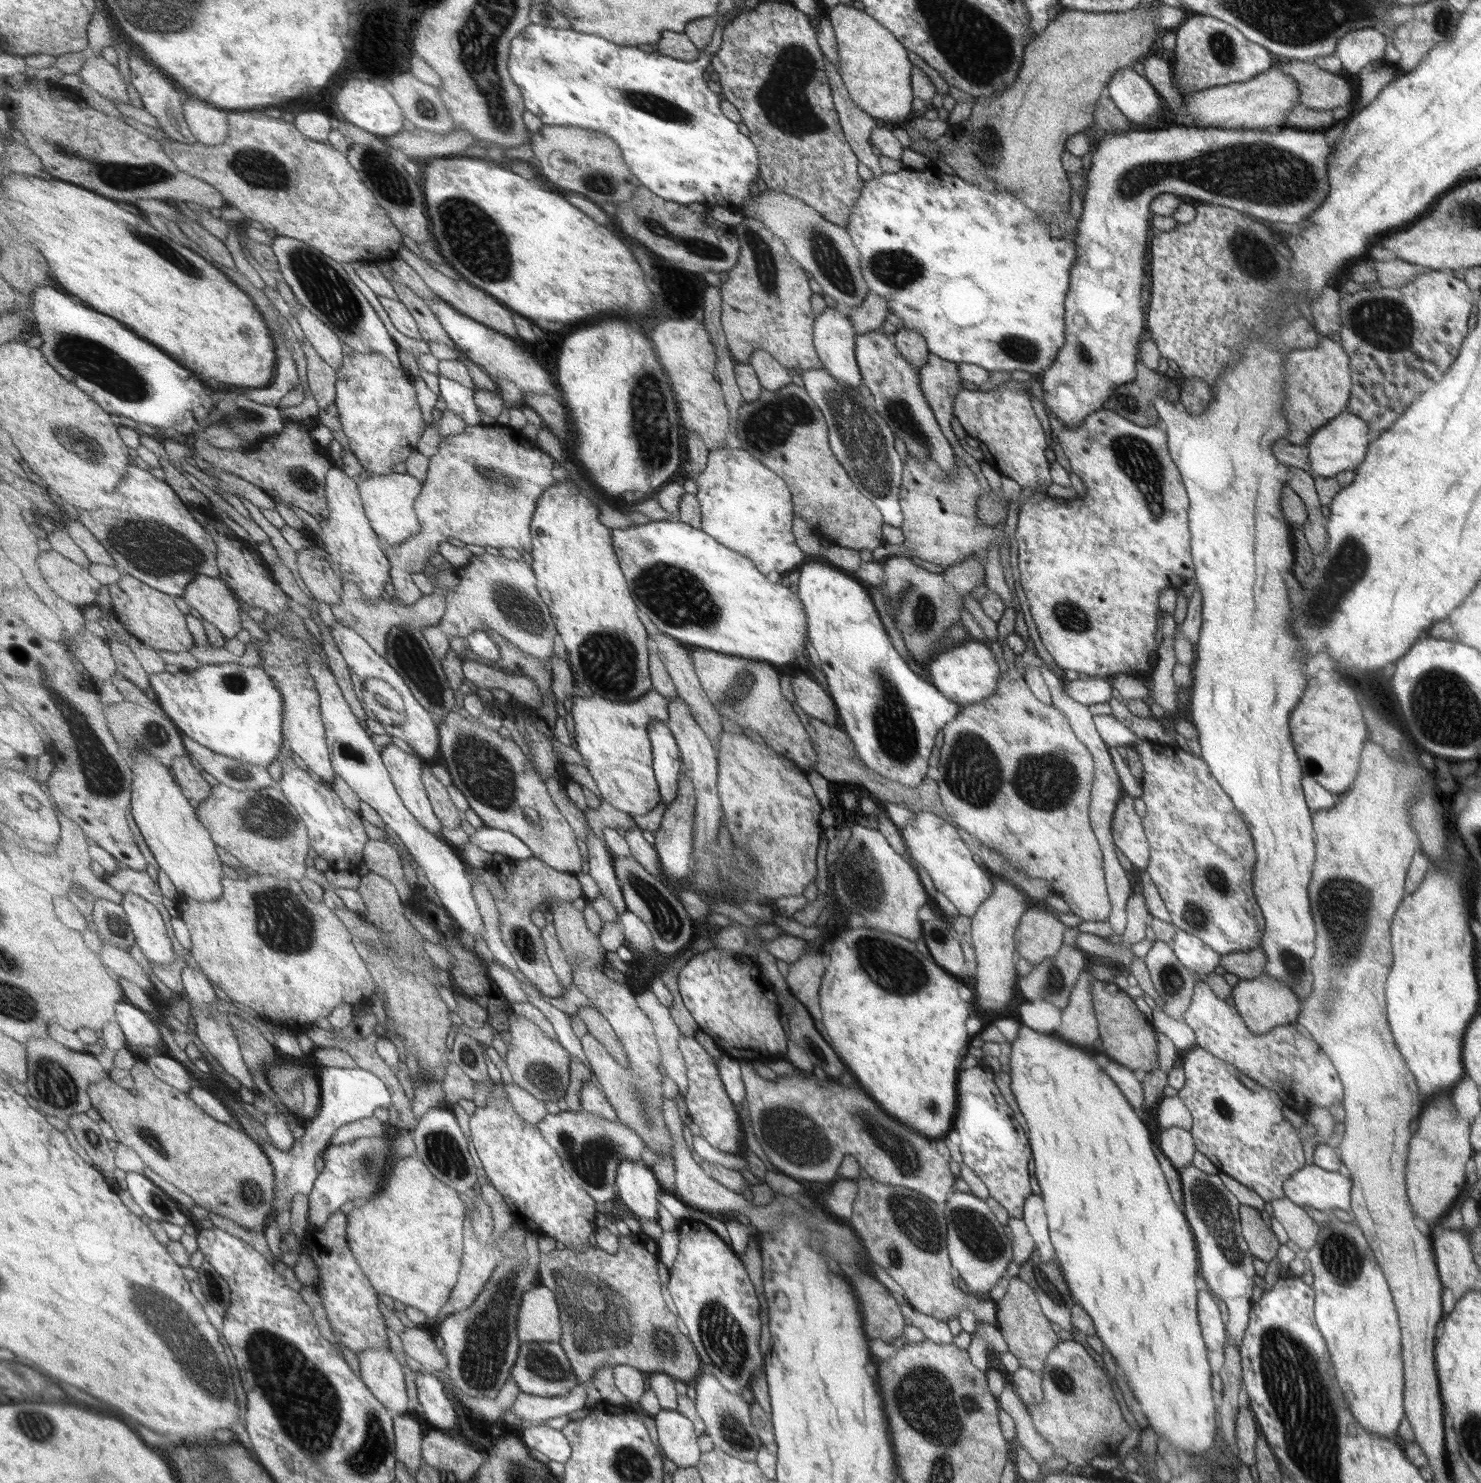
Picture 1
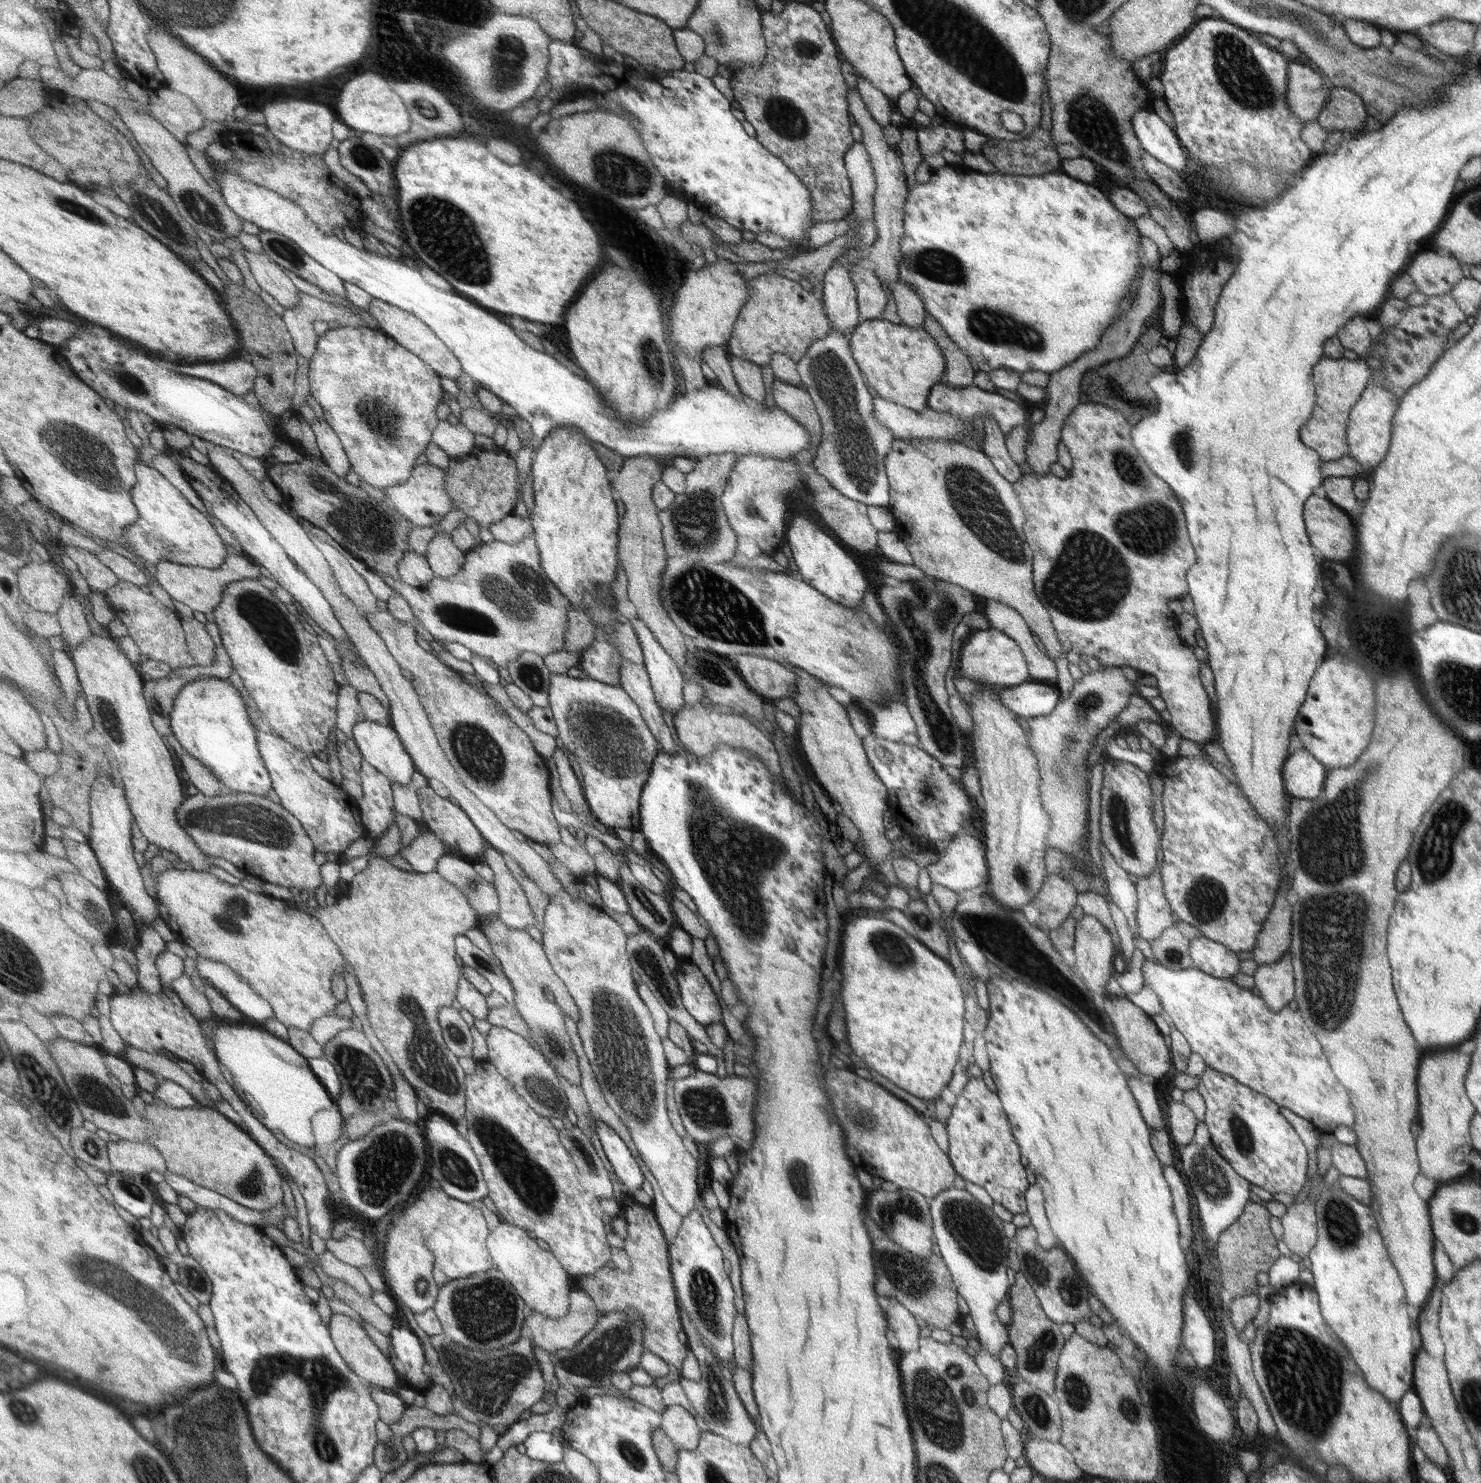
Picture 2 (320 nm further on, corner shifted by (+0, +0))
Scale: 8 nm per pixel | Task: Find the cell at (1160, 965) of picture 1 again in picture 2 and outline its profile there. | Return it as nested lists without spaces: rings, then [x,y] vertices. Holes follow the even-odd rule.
[[[1175,925],[1165,928],[1159,938],[1149,941],[1152,953],[1159,960],[1159,964],[1170,969],[1192,966],[1189,943],[1190,940],[1185,938]]]

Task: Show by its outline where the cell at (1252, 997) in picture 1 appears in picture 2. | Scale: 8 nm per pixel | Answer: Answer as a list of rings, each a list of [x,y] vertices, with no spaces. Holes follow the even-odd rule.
[[[1287,952],[1275,962],[1260,964],[1252,974],[1259,997],[1274,1012],[1281,1010],[1295,997],[1295,973]]]

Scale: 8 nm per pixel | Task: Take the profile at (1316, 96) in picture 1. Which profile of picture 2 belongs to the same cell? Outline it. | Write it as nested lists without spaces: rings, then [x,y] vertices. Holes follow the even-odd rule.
[[[1329,89],[1328,102],[1324,103],[1320,114],[1317,115],[1317,123],[1327,131],[1349,131],[1354,134],[1363,131],[1366,126],[1364,101],[1351,93],[1348,89]]]

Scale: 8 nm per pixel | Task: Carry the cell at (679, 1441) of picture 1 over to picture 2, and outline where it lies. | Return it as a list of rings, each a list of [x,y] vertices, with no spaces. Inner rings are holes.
[[[670,1406],[662,1415],[661,1428],[679,1447],[696,1449],[700,1445],[703,1432],[697,1426],[694,1414],[684,1406]]]

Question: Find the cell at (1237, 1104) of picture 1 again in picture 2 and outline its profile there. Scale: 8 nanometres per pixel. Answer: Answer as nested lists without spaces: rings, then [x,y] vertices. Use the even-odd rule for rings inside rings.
[[[1207,1067],[1197,1076],[1197,1087],[1195,1090],[1201,1095],[1206,1106],[1204,1112],[1204,1123],[1210,1134],[1210,1144],[1232,1168],[1240,1174],[1249,1184],[1259,1186],[1270,1194],[1283,1192],[1289,1196],[1297,1195],[1305,1182],[1305,1166],[1307,1166],[1307,1156],[1301,1140],[1289,1126],[1289,1122],[1279,1114],[1279,1105],[1273,1104],[1268,1097],[1254,1092],[1247,1086],[1235,1081],[1232,1076],[1217,1072]]]

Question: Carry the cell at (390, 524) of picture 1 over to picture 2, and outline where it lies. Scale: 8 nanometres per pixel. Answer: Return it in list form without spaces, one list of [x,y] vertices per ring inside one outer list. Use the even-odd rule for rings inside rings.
[[[429,462],[417,465],[413,476],[399,486],[389,487],[386,494],[394,505],[417,527],[433,527],[442,523],[442,520],[453,510],[452,496],[446,489],[448,484],[446,469]]]

